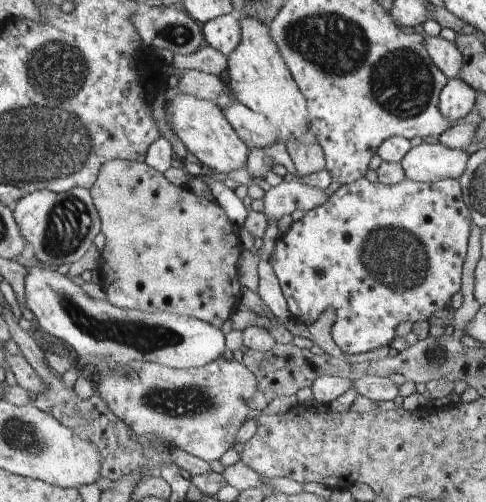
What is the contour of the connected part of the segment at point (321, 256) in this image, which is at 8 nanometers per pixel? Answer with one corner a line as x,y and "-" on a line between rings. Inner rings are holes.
365,177
358,178
355,182
347,183
339,187
327,201
327,204
314,208
306,213
302,219
292,223
290,229
277,238
273,248
272,261
276,275
279,277
285,298
287,299
292,318
306,325
315,324
323,314
333,312
336,321
332,328
332,337
337,346
346,354
363,354
380,346
388,346
395,335
395,327
402,322
411,324
423,322
429,318
429,314
445,308
445,302
449,302
451,294
457,290
455,284
459,284
461,278
461,262
465,256
465,244
469,236
469,213
465,208
466,203
462,199
461,184
458,179
446,178
438,181
412,181
403,179
392,185
384,185
379,182
369,182

